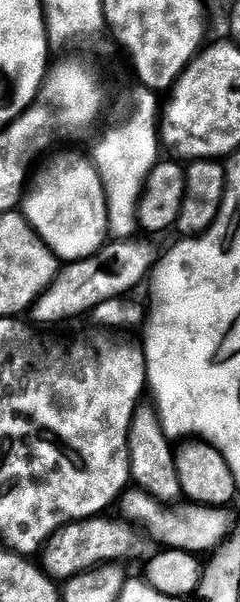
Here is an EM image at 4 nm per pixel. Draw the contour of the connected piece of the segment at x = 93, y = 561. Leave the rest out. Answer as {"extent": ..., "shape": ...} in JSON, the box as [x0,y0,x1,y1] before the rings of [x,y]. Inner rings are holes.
{"extent":[40,517,152,581],"shape":[[[110,517],[80,519],[77,523],[69,523],[54,535],[40,555],[41,566],[51,579],[65,581],[74,575],[81,575],[83,571],[93,571],[103,565],[118,565],[121,559],[145,560],[151,554],[152,539],[149,534],[121,517],[106,518]]]}

